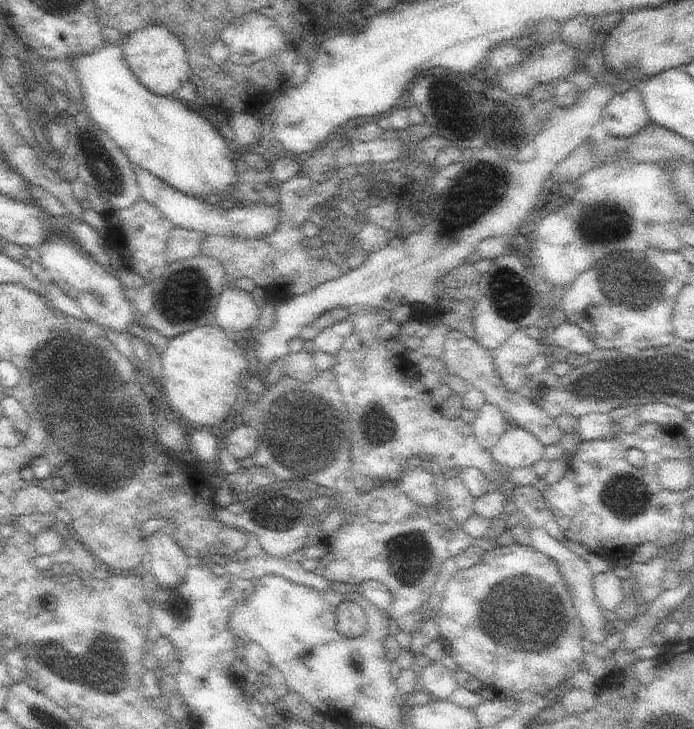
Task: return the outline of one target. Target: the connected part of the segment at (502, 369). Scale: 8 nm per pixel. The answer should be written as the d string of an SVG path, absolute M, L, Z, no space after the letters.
M523 332L511 334L511 338L501 344L499 350L491 352L495 368L507 390L519 392L527 384L529 376L525 376L525 368L539 352L543 352L543 340Z

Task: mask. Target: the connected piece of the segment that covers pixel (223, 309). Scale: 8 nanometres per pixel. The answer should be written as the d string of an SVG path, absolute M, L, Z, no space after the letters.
M225 286L217 306L215 306L215 320L223 332L251 332L257 328L259 318L263 316L261 310L253 304L251 296L235 286Z

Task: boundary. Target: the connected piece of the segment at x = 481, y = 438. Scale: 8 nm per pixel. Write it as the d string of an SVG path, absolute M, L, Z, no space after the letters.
M483 404L475 416L475 422L471 424L471 430L475 434L477 444L489 452L497 444L497 440L509 430L509 422L505 420L501 408L493 404Z

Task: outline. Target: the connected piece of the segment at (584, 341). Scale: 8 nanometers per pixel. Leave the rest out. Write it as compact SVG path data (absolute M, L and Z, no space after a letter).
M561 322L553 332L553 340L549 338L549 344L551 342L555 342L557 346L563 346L575 354L583 354L583 356L601 348L601 342L595 336L589 336L585 330L581 330L579 326L575 326L571 322Z

